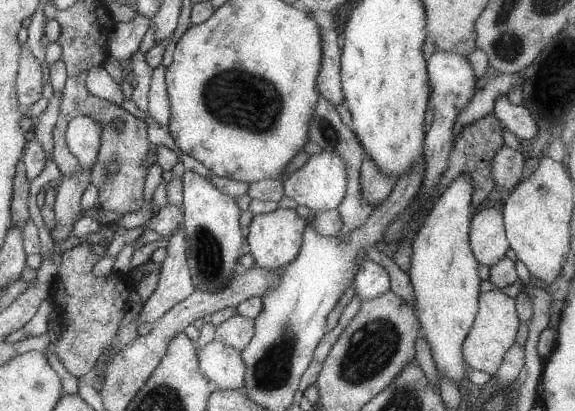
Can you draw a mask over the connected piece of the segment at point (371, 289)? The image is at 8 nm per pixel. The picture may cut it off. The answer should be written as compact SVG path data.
M363 260L353 278L354 293L361 301L370 300L390 289L390 279L383 266Z

